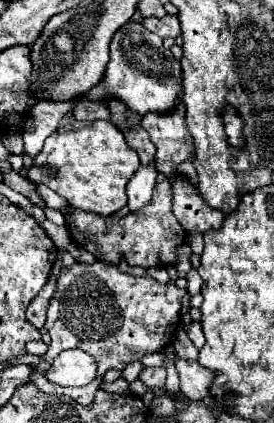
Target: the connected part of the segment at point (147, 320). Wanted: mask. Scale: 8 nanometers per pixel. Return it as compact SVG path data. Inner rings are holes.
M106 261L92 265L74 263L64 267L58 275L56 293L50 299L46 329L52 337L46 355L42 357L38 371L30 377L32 383L44 393L68 395L82 405L90 405L102 383L102 375L108 369L124 369L128 363L142 359L144 355L164 351L176 329L180 327L180 309L186 289L178 289L174 283L158 283L150 277L134 277L120 273ZM66 349L82 349L96 359L98 375L86 387L62 387L46 379L46 371L54 357Z

